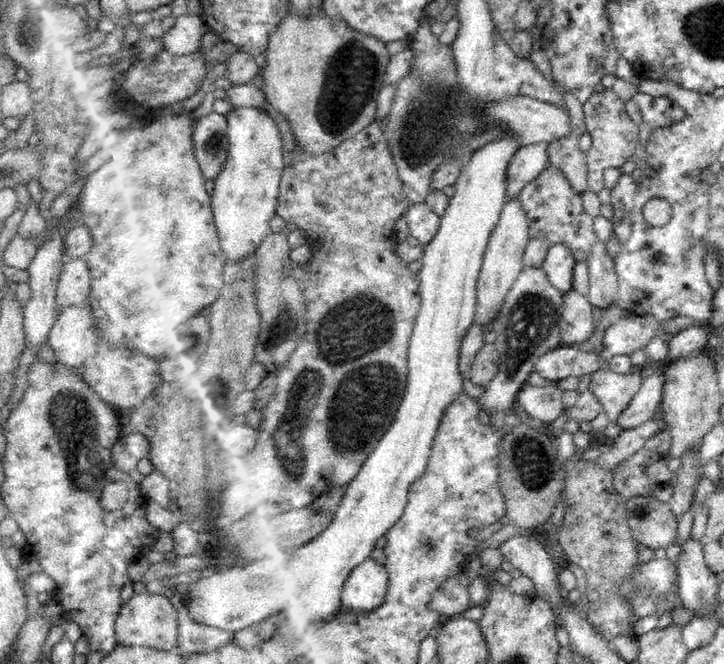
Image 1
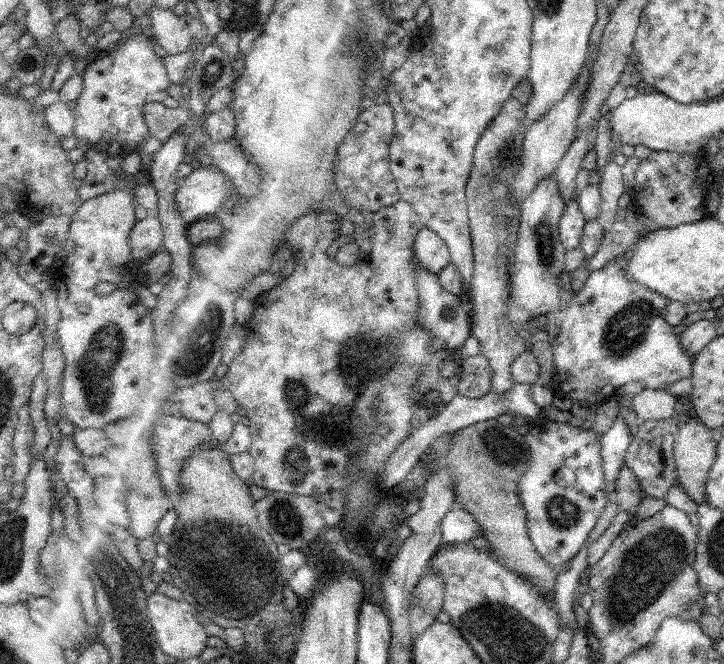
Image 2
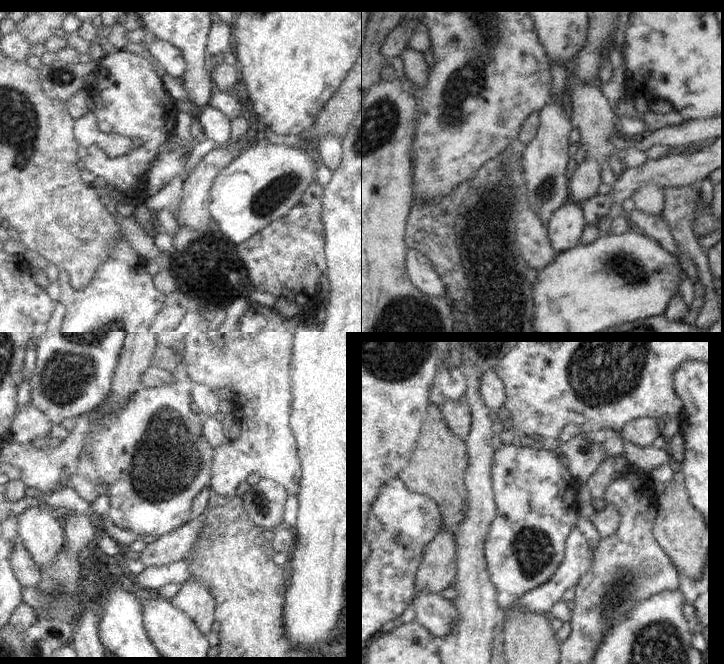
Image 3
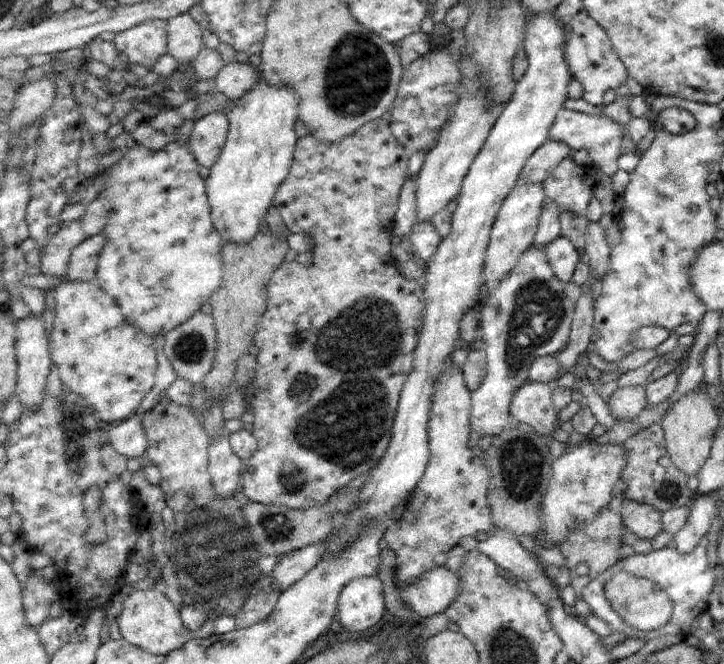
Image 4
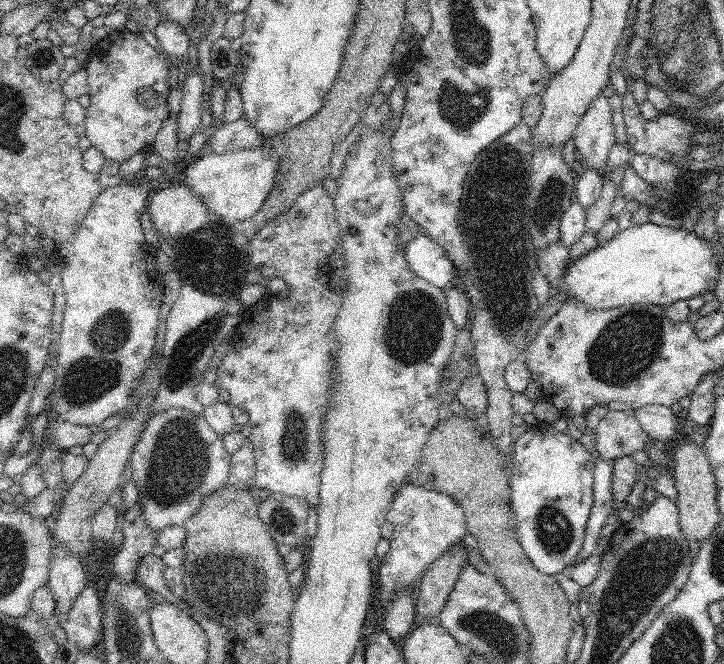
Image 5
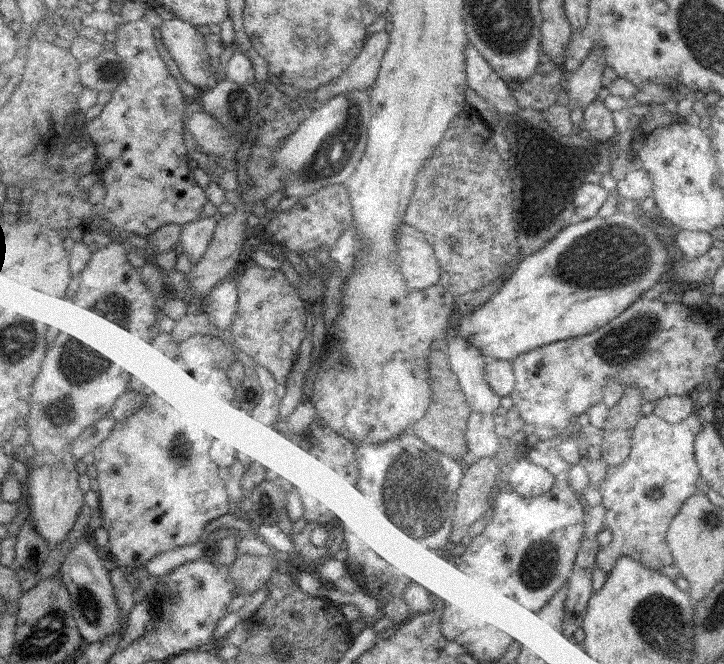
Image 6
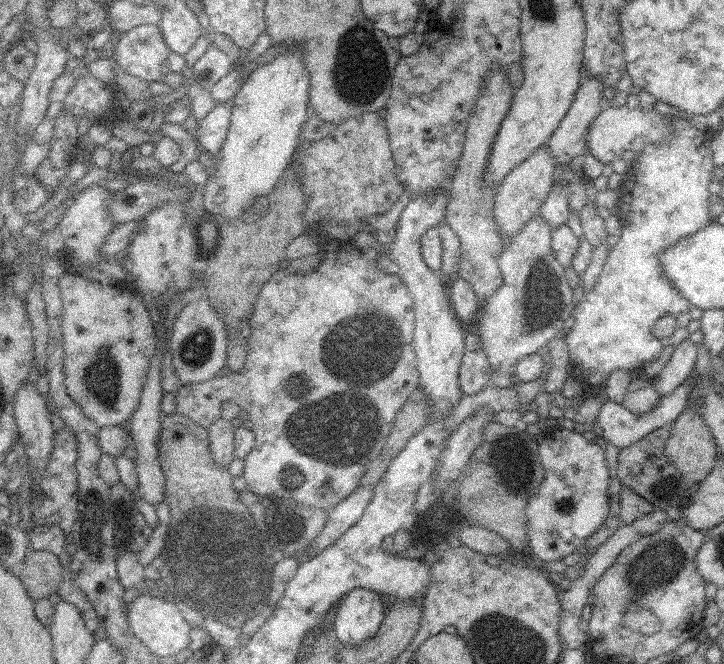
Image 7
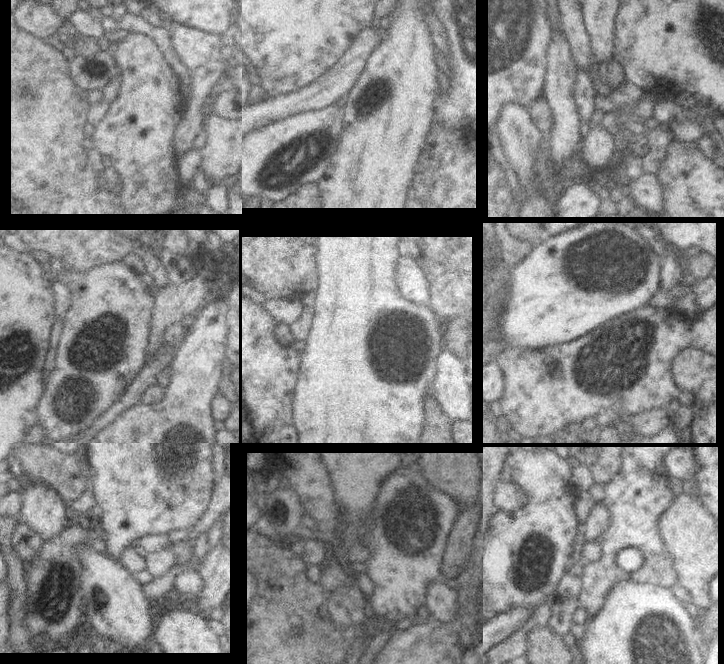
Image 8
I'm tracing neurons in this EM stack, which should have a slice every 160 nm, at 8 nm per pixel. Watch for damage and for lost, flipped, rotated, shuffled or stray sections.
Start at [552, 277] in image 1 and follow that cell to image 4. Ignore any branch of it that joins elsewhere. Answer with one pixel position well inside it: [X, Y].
[563, 254]

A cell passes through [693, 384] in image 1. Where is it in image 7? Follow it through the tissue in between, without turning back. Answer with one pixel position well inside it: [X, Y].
[690, 449]

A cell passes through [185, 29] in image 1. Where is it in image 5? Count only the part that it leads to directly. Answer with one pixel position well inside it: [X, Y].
[173, 36]

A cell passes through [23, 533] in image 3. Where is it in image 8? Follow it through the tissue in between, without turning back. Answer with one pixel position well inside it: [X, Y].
[45, 511]

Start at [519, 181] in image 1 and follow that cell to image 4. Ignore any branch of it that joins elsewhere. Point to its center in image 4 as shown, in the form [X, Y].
[549, 158]

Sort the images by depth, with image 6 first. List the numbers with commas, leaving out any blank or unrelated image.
6, 8, 3, 5, 2, 7, 4, 1

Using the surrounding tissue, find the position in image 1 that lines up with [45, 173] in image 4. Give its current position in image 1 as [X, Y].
[48, 179]

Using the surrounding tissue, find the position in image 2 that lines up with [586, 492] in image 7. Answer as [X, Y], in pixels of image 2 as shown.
[588, 487]

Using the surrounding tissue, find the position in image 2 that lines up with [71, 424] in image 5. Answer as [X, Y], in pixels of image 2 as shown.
[69, 429]

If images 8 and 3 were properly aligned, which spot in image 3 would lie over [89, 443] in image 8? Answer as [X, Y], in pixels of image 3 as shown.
[84, 446]

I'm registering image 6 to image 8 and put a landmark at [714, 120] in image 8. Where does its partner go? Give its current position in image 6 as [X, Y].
[712, 120]

